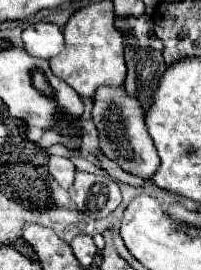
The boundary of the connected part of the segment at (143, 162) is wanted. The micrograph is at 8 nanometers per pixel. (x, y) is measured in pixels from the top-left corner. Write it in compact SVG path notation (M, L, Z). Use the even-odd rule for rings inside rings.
M102 86L102 88L98 88L98 92L94 96L92 120L96 124L100 148L102 148L102 154L106 158L116 162L122 170L126 170L130 174L142 176L144 180L152 180L154 178L154 172L158 170L160 158L156 154L152 138L150 138L150 134L146 130L142 106L140 106L138 100L128 96L124 88Z

